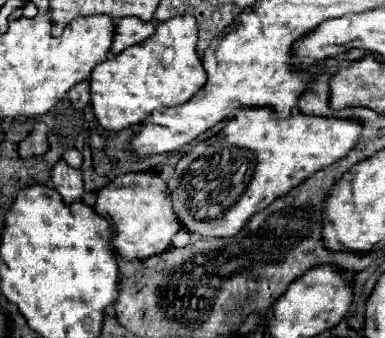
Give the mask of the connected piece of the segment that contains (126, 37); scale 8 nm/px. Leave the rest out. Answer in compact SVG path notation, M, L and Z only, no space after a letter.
M136 17L116 19L116 35L112 43L112 53L120 53L126 47L152 37L154 31L156 31L156 21L144 23L142 19L136 19Z

